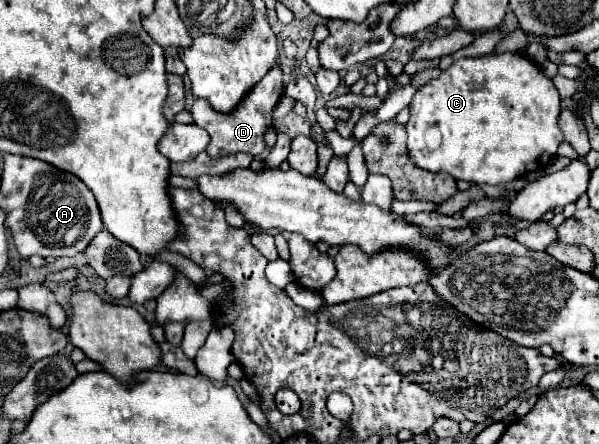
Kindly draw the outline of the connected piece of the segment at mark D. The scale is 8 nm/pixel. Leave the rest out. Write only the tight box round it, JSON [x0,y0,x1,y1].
[191,67,283,159]

